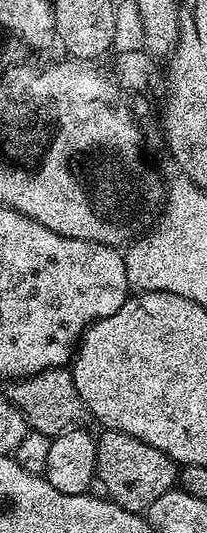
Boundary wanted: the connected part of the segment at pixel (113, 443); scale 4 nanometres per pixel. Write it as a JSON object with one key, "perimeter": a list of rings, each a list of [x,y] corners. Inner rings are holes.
{"perimeter":[[[103,429],[97,435],[96,441],[98,451],[96,452],[96,478],[107,495],[126,510],[131,510],[133,514],[142,514],[154,501],[164,496],[164,492],[175,489],[178,480],[179,463],[174,462],[165,454],[160,452],[160,448],[152,448],[152,444],[144,444],[144,440],[136,440],[136,436],[128,436],[119,430]]]}

